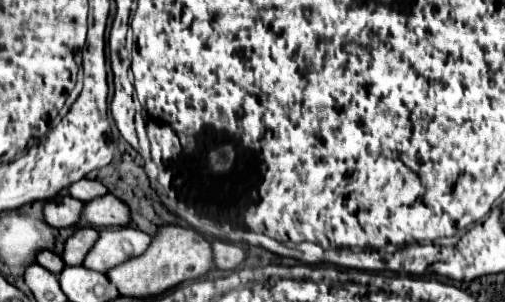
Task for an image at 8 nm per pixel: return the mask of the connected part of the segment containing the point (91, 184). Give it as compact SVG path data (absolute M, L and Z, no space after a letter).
M81 179L77 183L73 183L69 187L69 193L71 197L79 199L79 201L93 201L93 197L101 197L101 195L107 195L107 187L99 181L91 181L91 179Z

